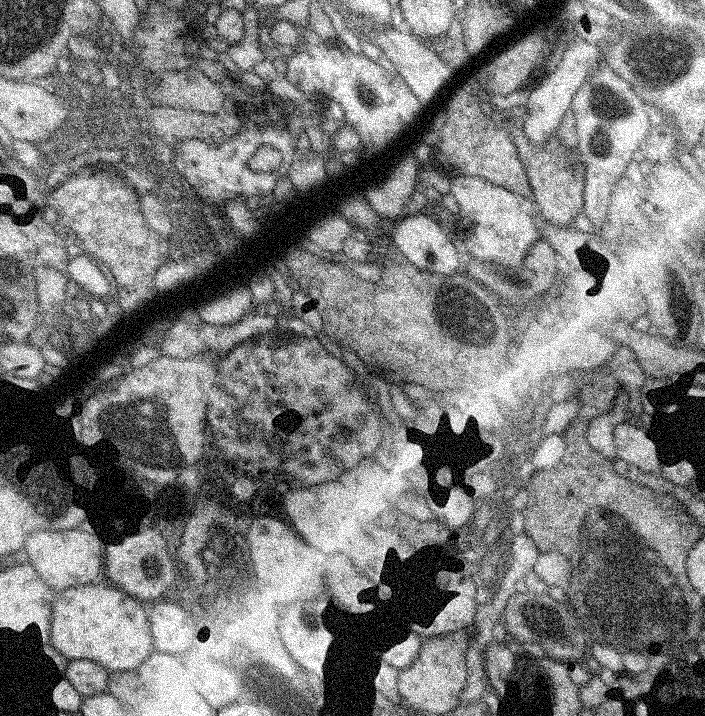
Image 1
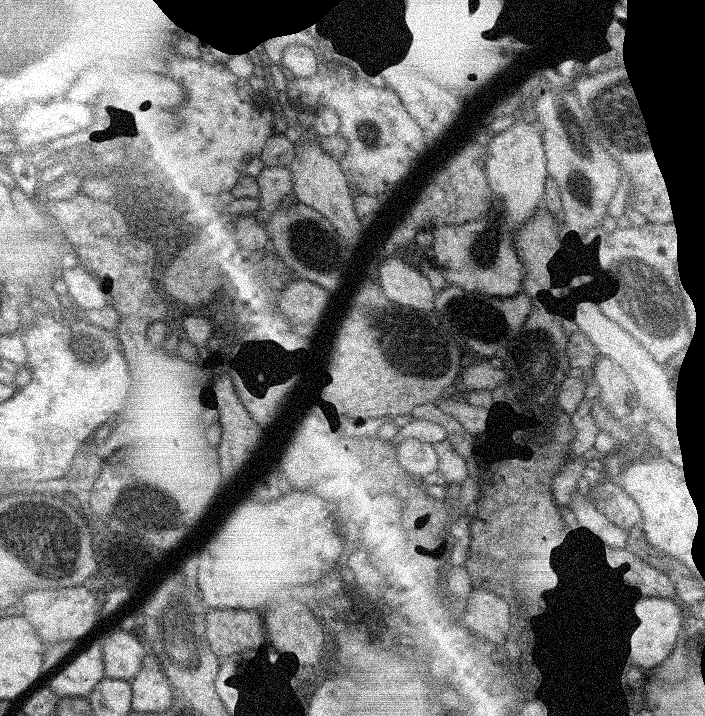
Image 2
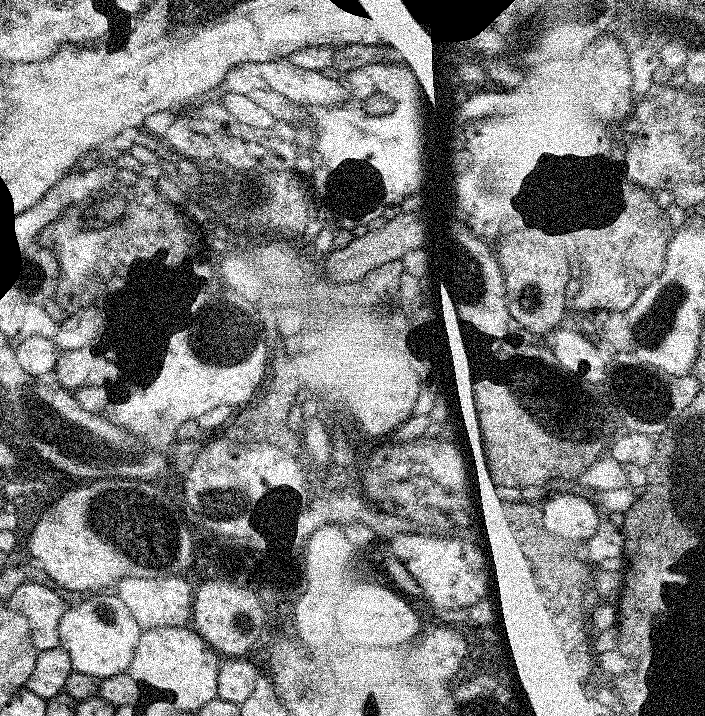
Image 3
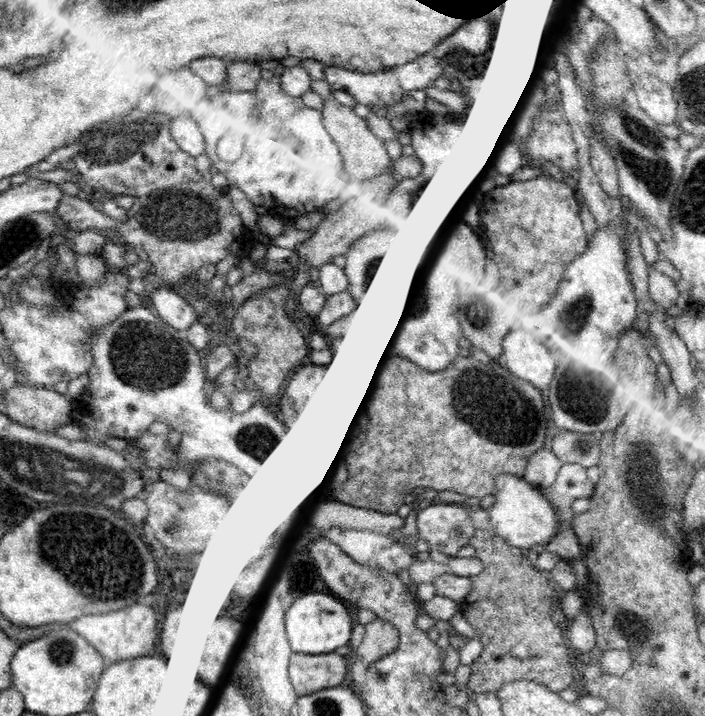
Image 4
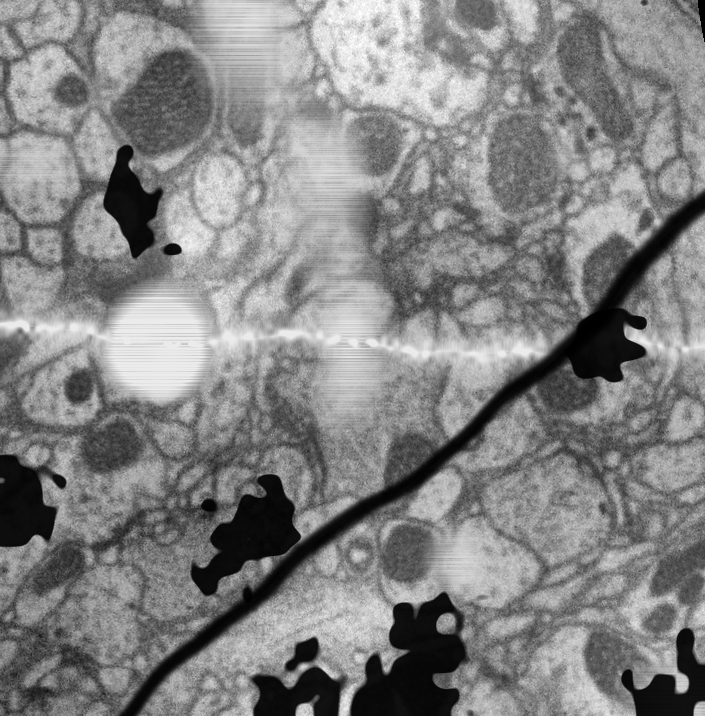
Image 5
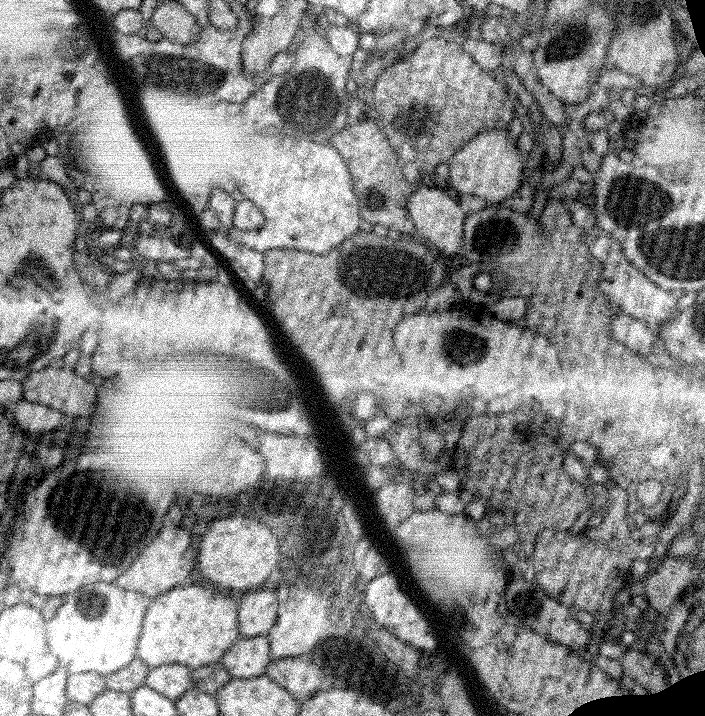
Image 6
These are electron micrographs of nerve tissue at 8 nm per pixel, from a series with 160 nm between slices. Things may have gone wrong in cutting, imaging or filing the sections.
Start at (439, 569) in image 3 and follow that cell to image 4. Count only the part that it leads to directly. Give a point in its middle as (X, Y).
(371, 550)

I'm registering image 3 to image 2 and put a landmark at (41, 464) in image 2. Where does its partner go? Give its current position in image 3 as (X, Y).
(145, 451)

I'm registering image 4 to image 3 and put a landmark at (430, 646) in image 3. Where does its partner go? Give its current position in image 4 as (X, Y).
(364, 648)

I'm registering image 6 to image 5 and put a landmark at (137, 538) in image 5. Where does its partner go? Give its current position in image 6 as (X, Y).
(501, 539)

